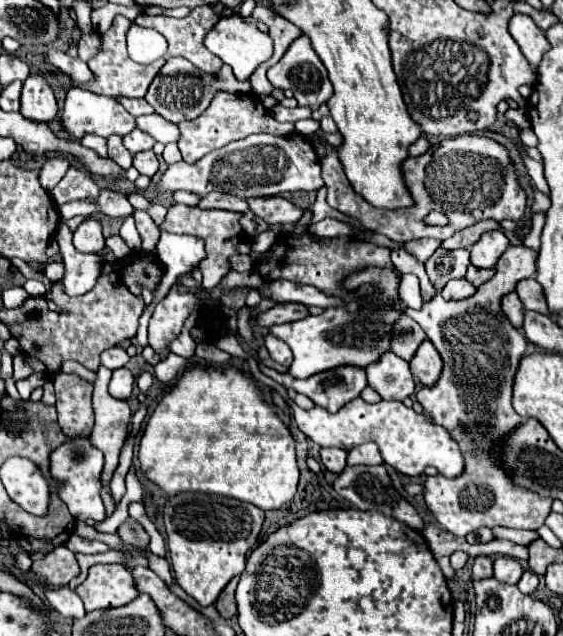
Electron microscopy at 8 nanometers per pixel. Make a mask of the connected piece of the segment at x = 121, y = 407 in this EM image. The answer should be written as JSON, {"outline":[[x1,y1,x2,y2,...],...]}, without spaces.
{"outline":[[102,367,98,369,98,379,94,383,94,397,92,397,92,407,94,407,94,429,90,433,92,443,104,453,104,471,102,471,102,483,108,487,110,477,114,469,118,467,118,455,124,445,124,441,116,441,116,437,124,439,128,433,128,423,132,419,132,411,126,401,116,401,114,397,108,395,108,384,112,376,112,371]]}

